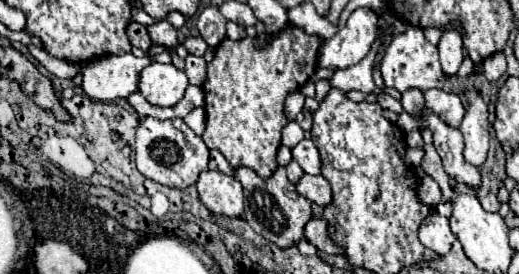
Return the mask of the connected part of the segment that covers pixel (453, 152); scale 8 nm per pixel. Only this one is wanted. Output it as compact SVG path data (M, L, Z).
M424 108L422 112L402 112L398 116L398 122L402 132L420 132L420 130L430 130L432 132L432 144L438 150L444 170L448 176L456 178L458 182L464 182L468 186L478 186L480 184L480 174L478 168L468 164L462 156L464 152L464 140L462 132L450 124L446 124L436 112L430 108Z

